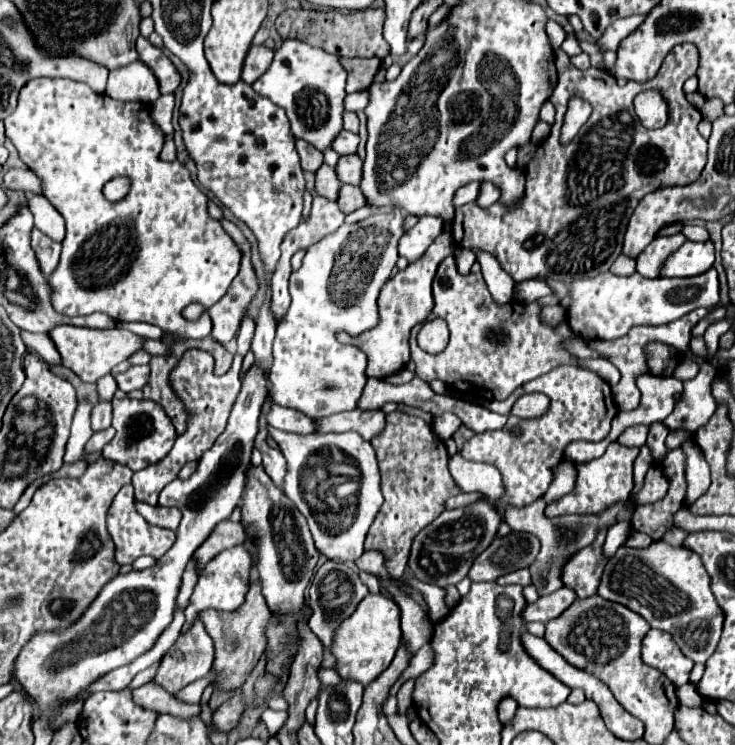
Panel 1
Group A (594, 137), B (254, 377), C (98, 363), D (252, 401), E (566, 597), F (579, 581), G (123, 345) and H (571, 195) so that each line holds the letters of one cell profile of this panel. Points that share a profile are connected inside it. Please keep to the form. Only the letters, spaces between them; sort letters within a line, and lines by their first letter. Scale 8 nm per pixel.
A H
B D
C G
E
F

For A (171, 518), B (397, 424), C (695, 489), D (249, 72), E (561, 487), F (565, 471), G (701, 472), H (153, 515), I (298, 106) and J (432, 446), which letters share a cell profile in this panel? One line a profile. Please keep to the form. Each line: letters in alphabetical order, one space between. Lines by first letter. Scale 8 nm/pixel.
A H
B J
C G
D
E F
I

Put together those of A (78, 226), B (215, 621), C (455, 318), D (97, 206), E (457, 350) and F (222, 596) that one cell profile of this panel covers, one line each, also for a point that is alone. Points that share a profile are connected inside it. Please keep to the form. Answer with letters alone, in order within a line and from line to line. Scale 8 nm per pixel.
A D
B
C E
F

